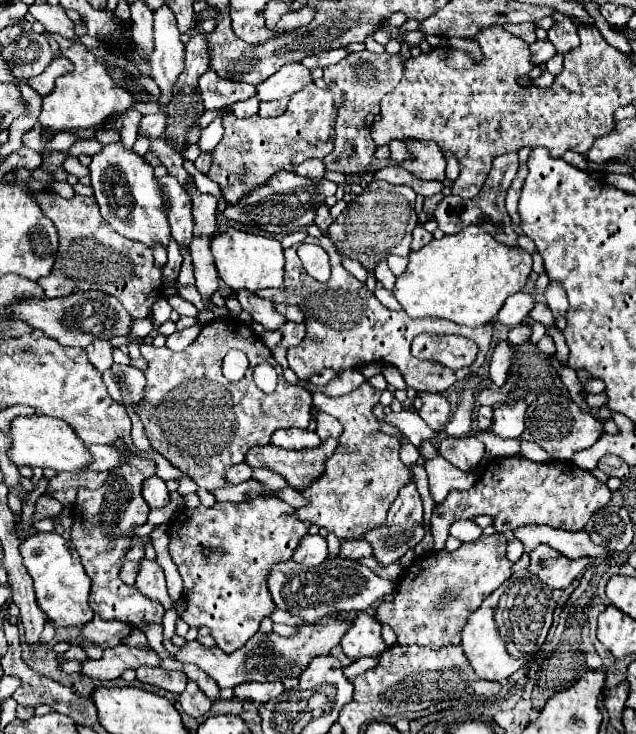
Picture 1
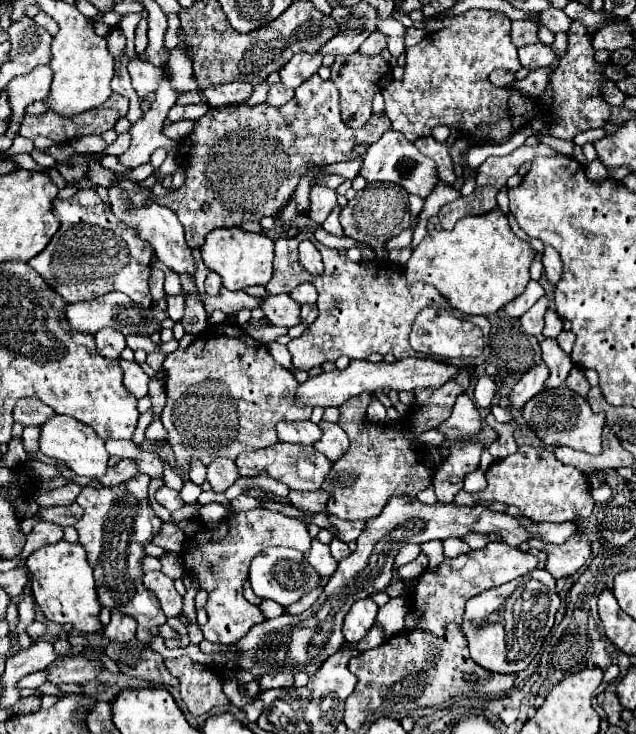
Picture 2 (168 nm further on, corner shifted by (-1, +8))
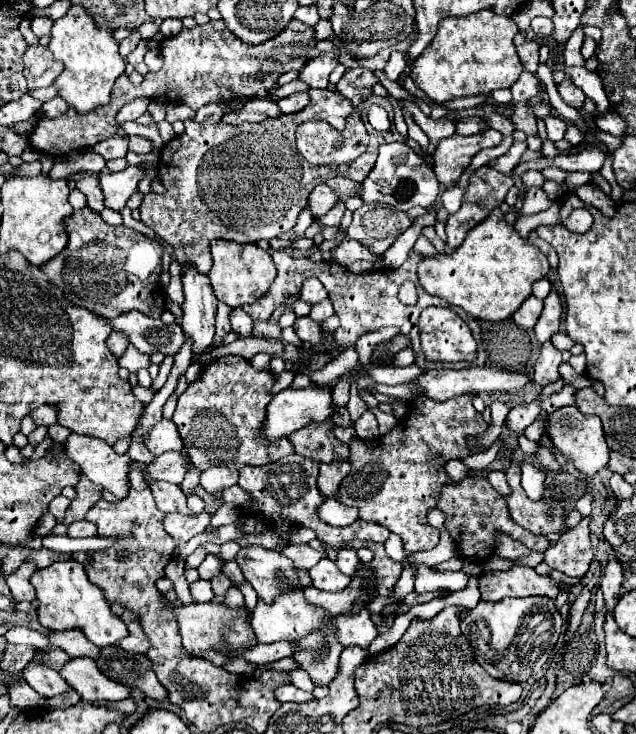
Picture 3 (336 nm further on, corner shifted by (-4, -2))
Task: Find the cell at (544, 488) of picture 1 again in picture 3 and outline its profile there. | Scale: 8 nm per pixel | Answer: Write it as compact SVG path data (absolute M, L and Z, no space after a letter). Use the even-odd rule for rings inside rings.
M511 464L507 470L507 482L513 488L513 494L507 500L511 518L533 534L549 534L563 530L563 500L529 500L525 490L521 488L521 466ZM547 510L553 510L555 516L549 518Z

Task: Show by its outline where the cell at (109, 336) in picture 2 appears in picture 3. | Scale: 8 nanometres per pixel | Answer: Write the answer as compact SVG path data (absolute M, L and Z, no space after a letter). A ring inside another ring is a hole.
M111 332L107 338L107 346L115 356L121 356L125 352L127 344L129 344L129 340L125 340L125 336L121 336L121 332Z

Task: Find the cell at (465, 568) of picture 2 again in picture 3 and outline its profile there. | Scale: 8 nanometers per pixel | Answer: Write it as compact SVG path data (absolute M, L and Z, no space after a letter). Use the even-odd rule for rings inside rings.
M513 566L507 572L491 572L479 578L481 600L497 602L503 598L545 596L555 600L559 586L551 576L541 576L529 566Z

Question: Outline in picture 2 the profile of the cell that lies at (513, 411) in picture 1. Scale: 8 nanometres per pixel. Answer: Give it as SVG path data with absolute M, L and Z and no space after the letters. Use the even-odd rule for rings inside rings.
M540 362L538 366L534 366L532 370L528 370L520 380L518 384L512 388L510 396L508 396L508 402L512 408L522 408L532 396L536 396L544 382L548 380L550 372L548 372L548 366L544 362Z

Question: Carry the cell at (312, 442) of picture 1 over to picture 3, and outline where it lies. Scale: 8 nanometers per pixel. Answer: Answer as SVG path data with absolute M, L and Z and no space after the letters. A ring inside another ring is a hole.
M329 418L325 424L309 424L289 436L289 442L295 446L295 452L317 460L317 462L335 462L349 458L349 446L339 442L333 436L335 422Z

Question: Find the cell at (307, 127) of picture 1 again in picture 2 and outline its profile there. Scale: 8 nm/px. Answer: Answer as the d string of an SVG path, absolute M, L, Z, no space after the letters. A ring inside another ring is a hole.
M314 74L302 86L296 88L294 98L286 106L272 108L266 104L256 104L252 108L218 108L202 116L196 122L194 132L182 142L184 160L190 164L186 182L172 194L156 196L154 202L172 208L178 214L182 226L186 228L188 246L196 248L202 246L206 234L216 228L230 228L246 220L260 220L262 216L276 214L294 194L300 176L310 166L348 160L348 154L354 144L372 144L389 128L392 128L391 122L384 116L372 116L366 128L356 130L344 126L338 108L338 88L332 80L322 80L318 74Z

